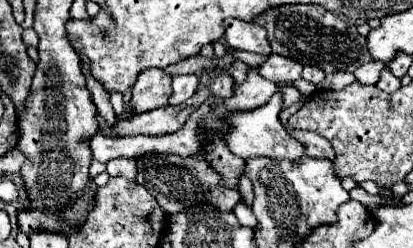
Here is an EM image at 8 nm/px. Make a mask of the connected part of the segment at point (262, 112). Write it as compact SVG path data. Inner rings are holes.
M277 83L277 91L273 95L271 101L267 101L263 107L257 107L257 109L251 109L251 111L239 111L239 113L231 113L227 117L227 123L229 123L229 131L225 135L225 145L229 147L231 153L235 153L237 157L255 157L255 155L267 155L271 159L287 159L287 161L299 161L305 153L303 145L293 139L285 129L283 125L279 123L279 109L283 107L283 93L281 89L285 87L285 83Z

